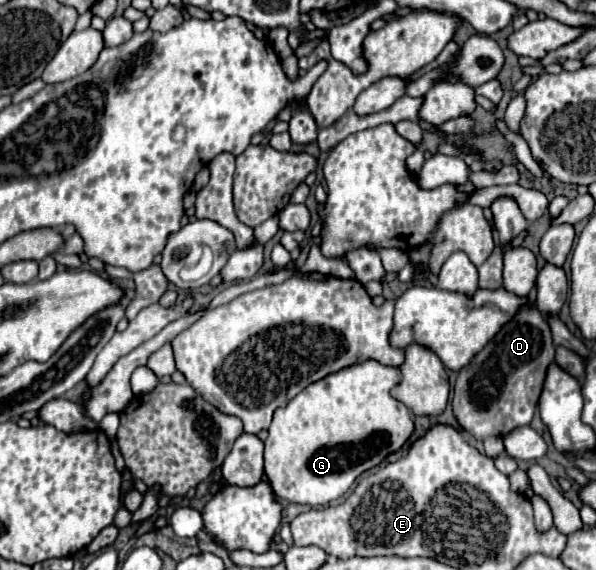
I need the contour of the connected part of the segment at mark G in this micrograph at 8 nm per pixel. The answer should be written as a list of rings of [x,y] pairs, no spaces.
[[[364,361],[308,385],[288,401],[286,407],[276,409],[268,439],[264,441],[264,471],[276,495],[288,503],[310,507],[328,505],[330,501],[340,499],[364,471],[378,467],[388,455],[400,451],[414,433],[414,419],[408,407],[390,393],[398,381],[398,369],[376,361]]]

